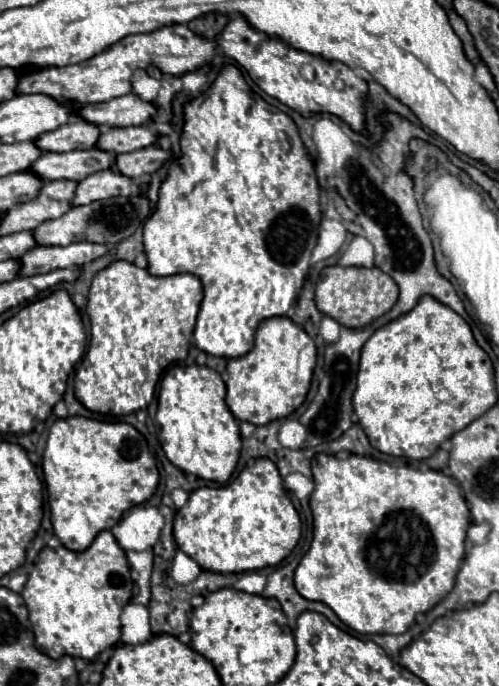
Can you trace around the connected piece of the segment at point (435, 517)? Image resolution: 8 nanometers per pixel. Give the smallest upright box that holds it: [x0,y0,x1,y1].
[295,453,471,635]

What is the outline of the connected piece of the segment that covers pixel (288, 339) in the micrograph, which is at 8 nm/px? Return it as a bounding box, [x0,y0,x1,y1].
[227,317,315,425]

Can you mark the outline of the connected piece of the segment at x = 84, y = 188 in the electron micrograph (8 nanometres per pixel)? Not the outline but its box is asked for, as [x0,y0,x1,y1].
[73,169,137,207]

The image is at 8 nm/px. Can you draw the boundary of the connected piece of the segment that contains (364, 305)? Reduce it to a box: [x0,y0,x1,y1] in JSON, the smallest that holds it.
[315,267,399,329]

